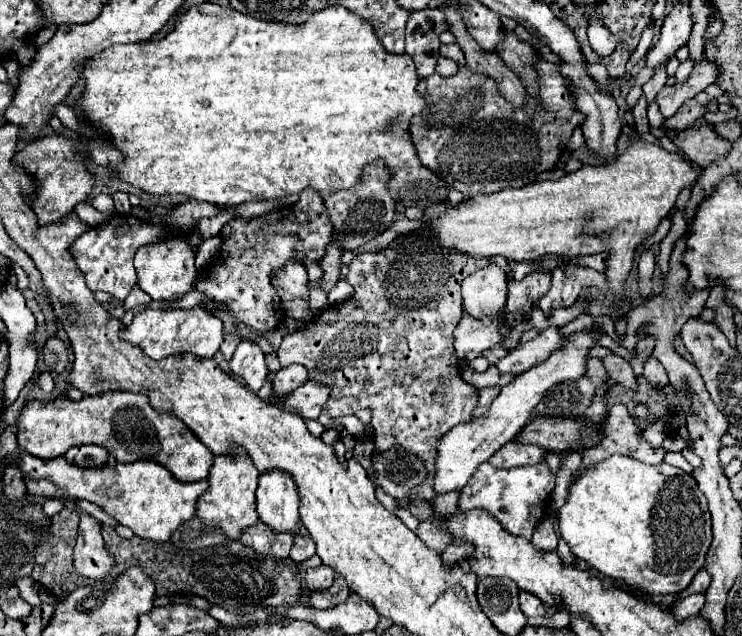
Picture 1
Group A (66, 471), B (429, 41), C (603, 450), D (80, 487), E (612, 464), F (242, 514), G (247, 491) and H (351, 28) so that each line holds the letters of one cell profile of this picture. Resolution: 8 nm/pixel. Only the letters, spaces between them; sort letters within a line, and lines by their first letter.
A D
B
C
E
F G
H

